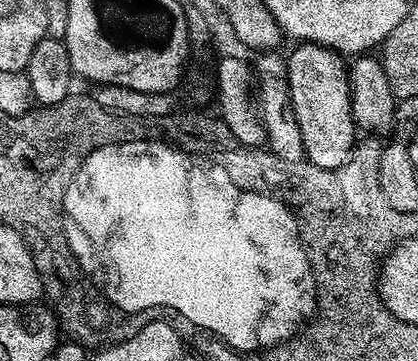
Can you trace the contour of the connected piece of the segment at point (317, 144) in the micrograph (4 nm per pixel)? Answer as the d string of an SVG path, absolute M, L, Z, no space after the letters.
M306 42L296 43L294 47L291 56L286 57L287 77L307 160L313 166L340 168L352 159L357 135L348 65L343 65L344 57L330 48Z

